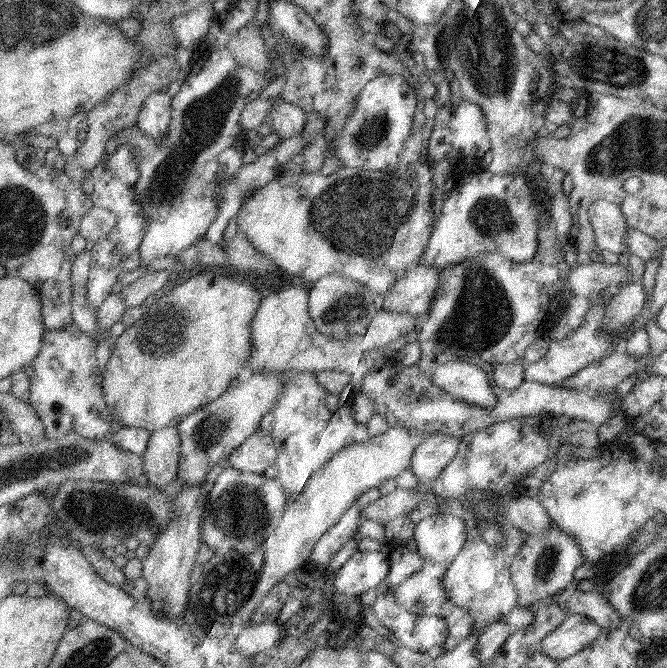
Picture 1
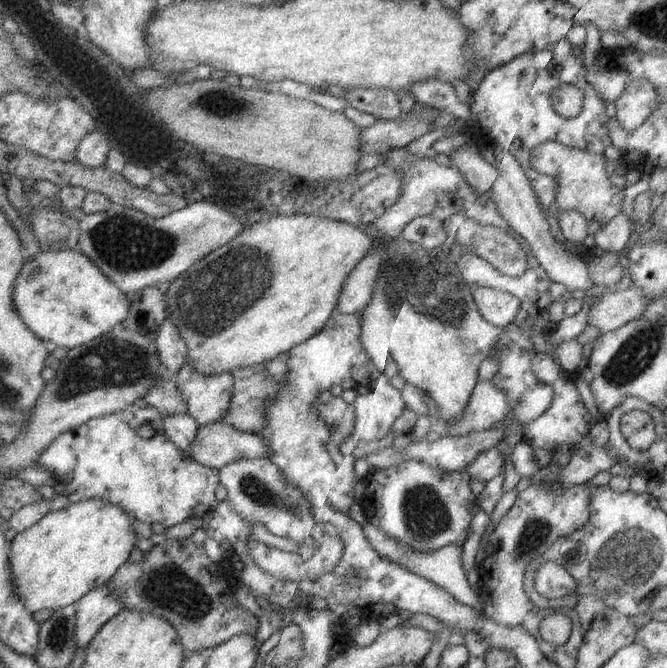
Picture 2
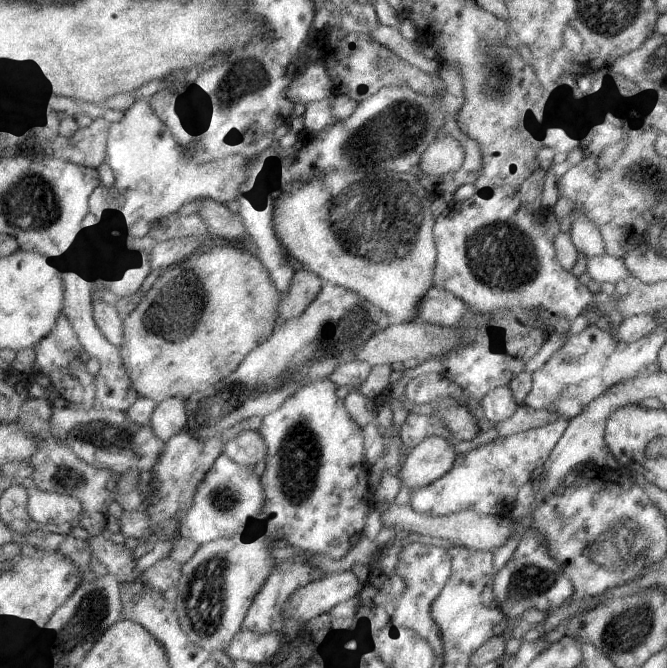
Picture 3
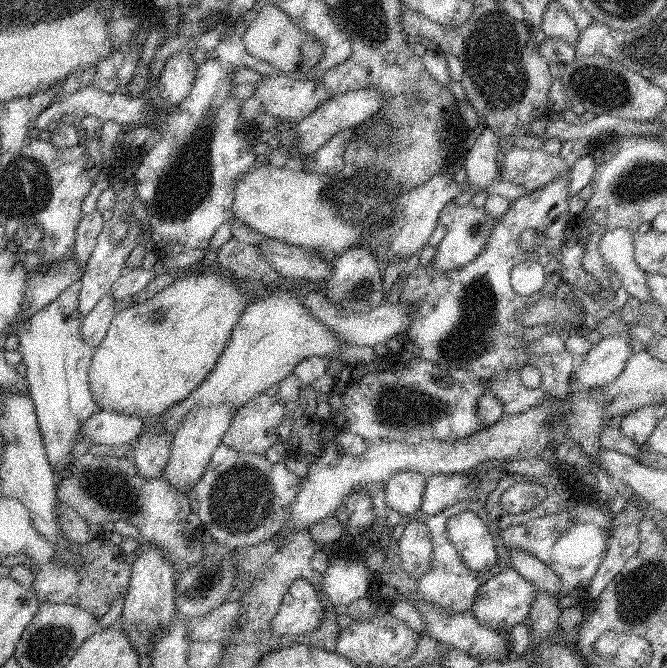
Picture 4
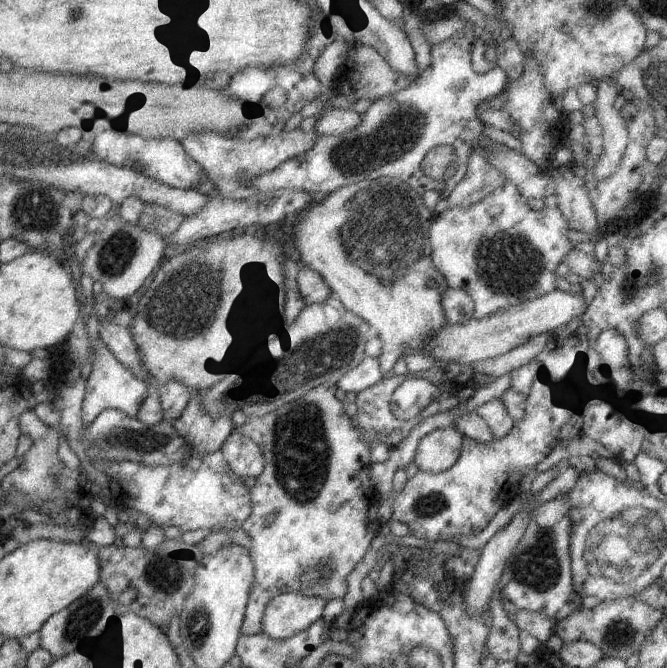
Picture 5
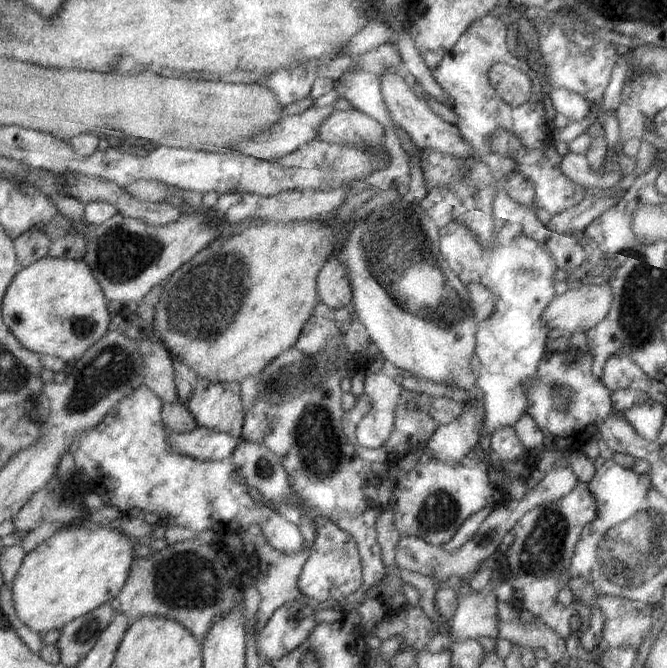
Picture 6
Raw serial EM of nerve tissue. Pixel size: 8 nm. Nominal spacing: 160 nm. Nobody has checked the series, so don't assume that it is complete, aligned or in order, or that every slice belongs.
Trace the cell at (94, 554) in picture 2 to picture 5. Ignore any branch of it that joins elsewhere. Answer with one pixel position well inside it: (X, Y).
(23, 590)

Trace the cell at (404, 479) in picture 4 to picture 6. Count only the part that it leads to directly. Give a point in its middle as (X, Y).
(449, 443)

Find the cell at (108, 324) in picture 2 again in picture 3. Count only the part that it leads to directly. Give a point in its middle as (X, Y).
(14, 301)

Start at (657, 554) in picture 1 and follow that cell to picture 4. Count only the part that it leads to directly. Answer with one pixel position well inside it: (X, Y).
(649, 596)

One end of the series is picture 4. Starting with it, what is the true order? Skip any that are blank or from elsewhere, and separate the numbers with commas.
4, 1, 3, 5, 6, 2

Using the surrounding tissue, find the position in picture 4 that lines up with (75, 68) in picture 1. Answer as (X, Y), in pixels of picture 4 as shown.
(97, 44)

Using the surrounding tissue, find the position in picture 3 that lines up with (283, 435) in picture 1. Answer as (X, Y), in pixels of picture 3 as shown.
(281, 424)

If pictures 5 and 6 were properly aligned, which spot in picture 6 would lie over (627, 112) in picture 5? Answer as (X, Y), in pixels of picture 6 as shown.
(613, 109)

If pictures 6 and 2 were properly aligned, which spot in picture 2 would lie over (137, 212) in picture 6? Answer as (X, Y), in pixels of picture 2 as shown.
(145, 208)

